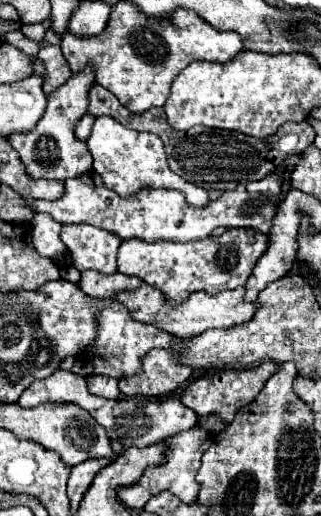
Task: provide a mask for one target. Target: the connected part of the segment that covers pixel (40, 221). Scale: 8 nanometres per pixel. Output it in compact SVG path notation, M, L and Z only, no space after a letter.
M35 214L31 222L31 234L33 234L33 246L43 258L55 258L67 252L63 240L61 240L61 224L51 220L49 216Z

